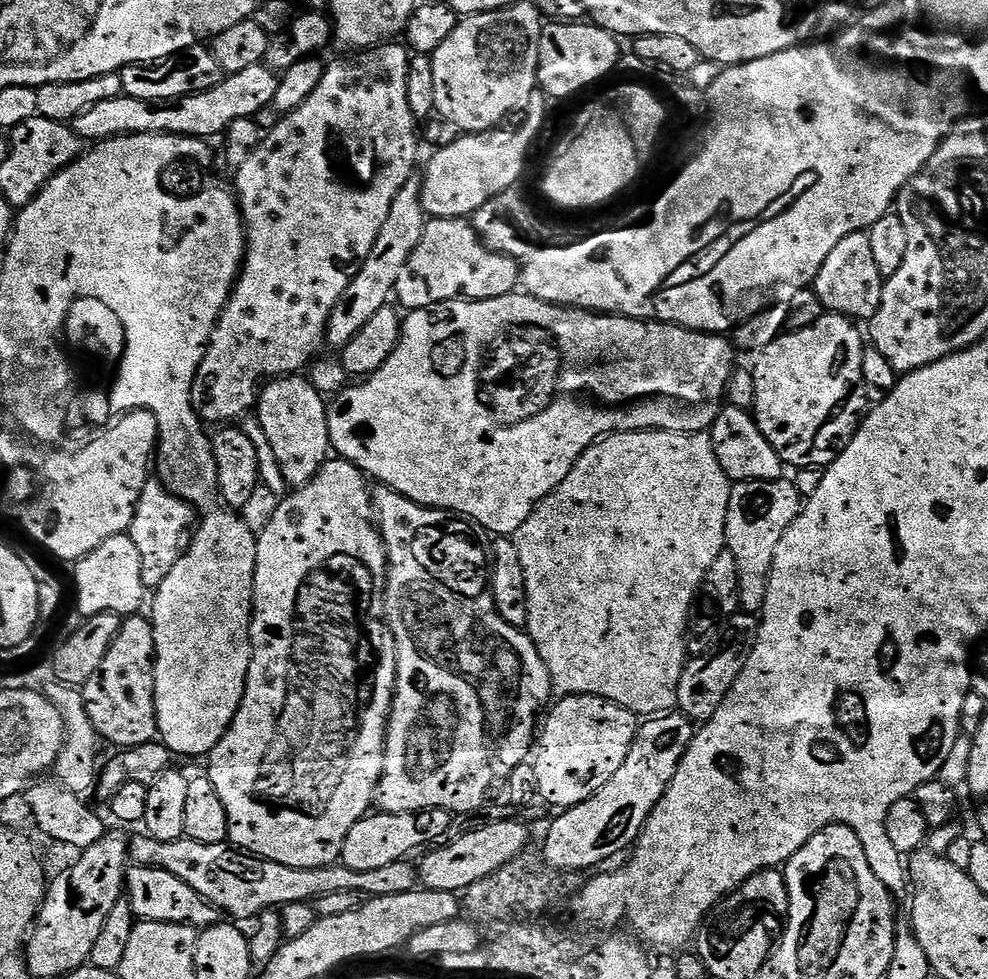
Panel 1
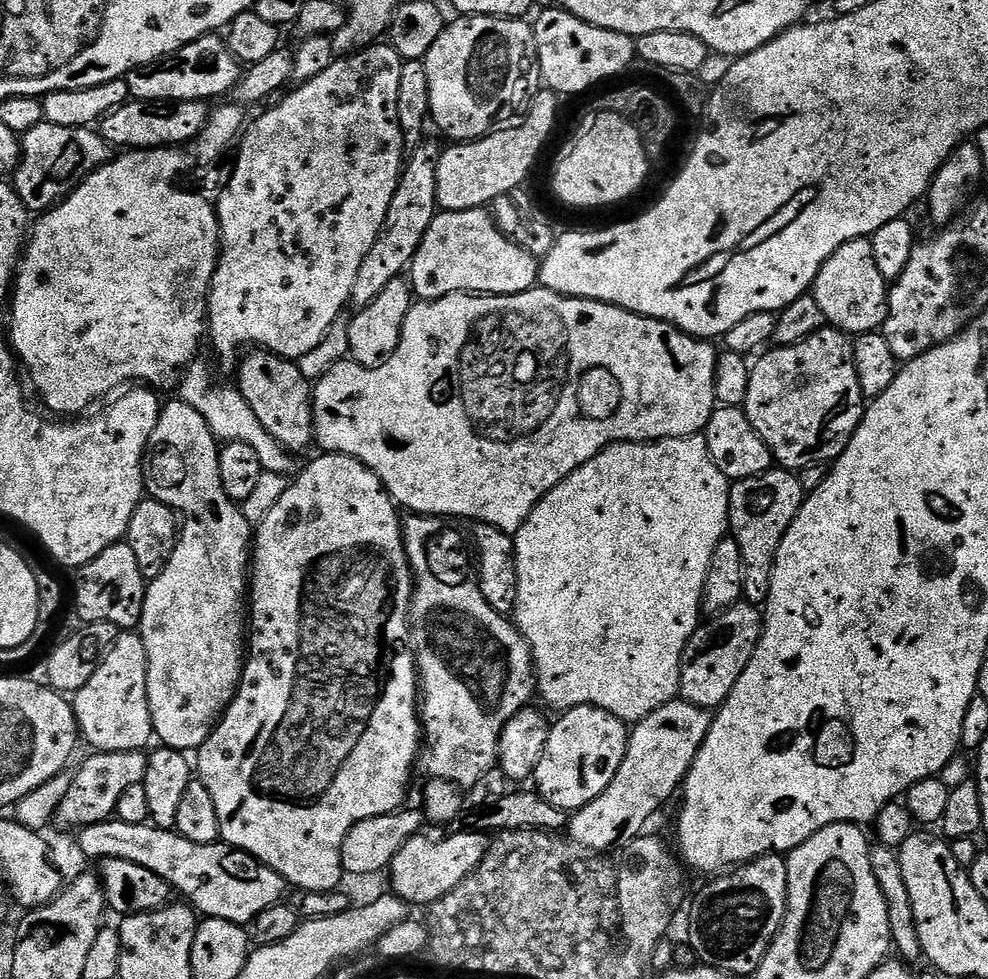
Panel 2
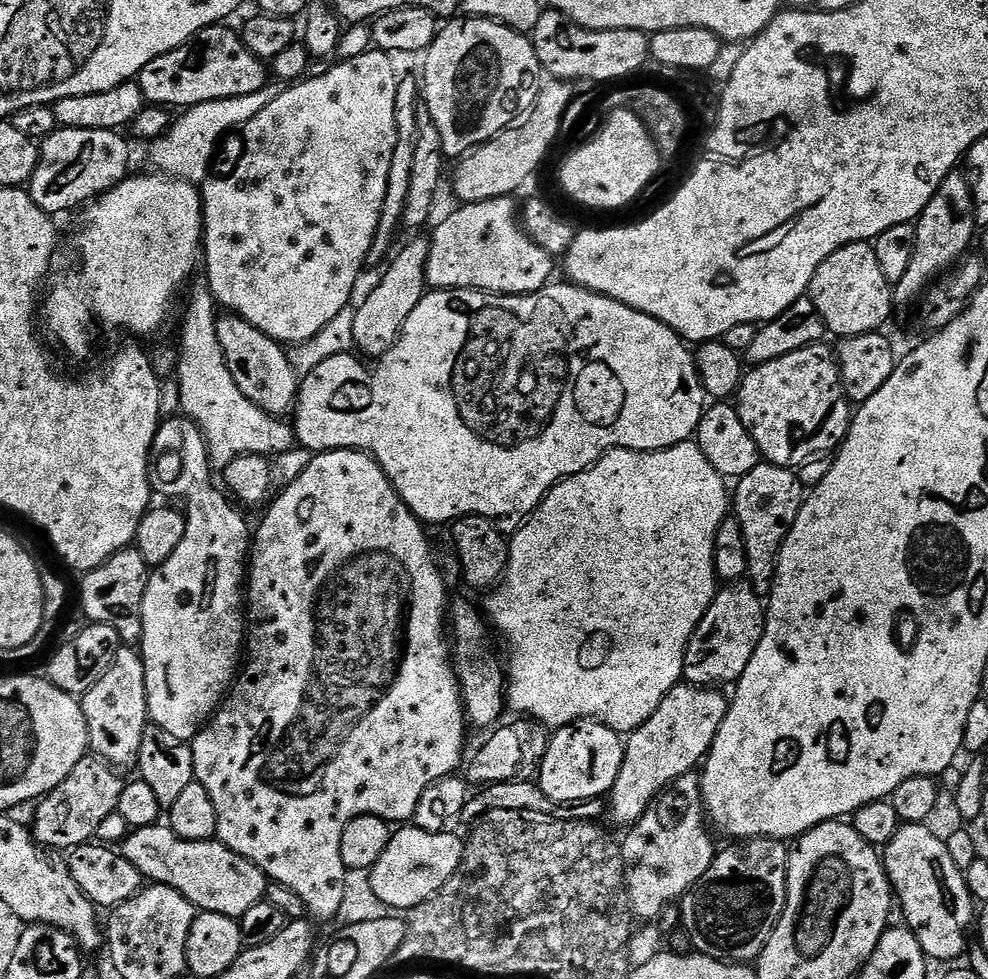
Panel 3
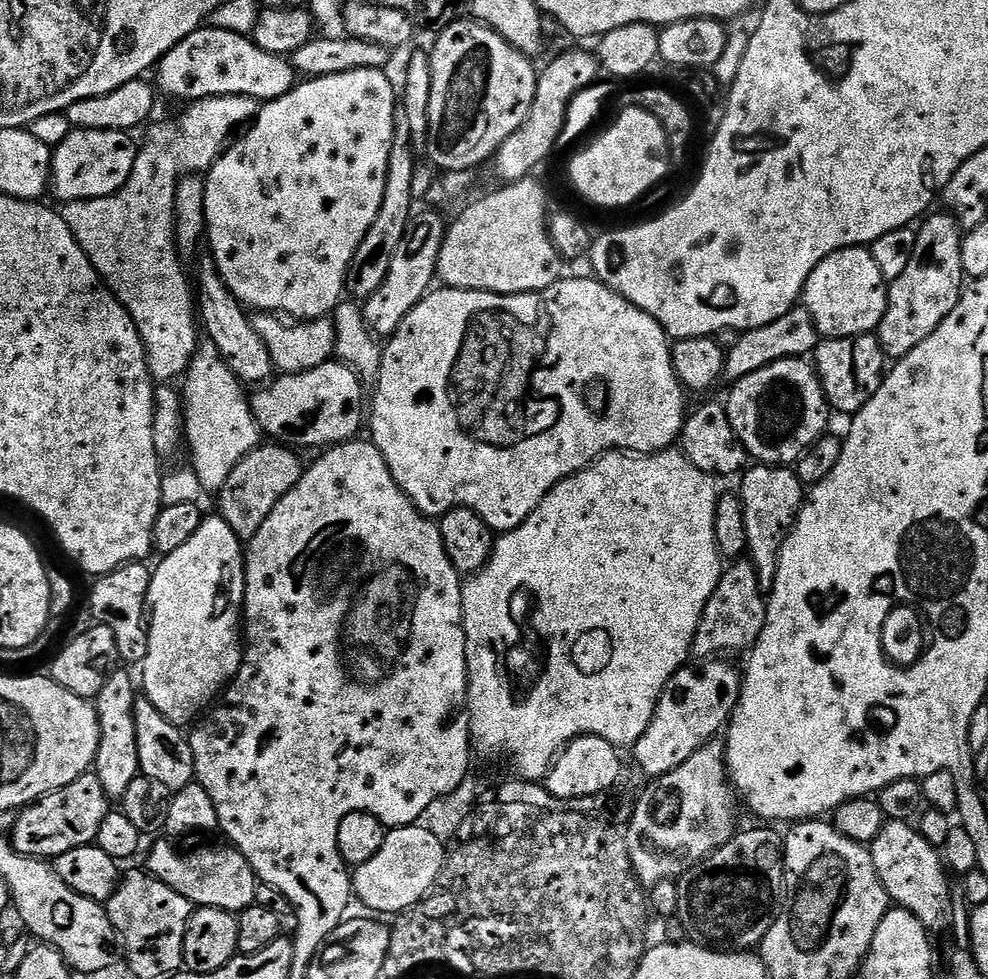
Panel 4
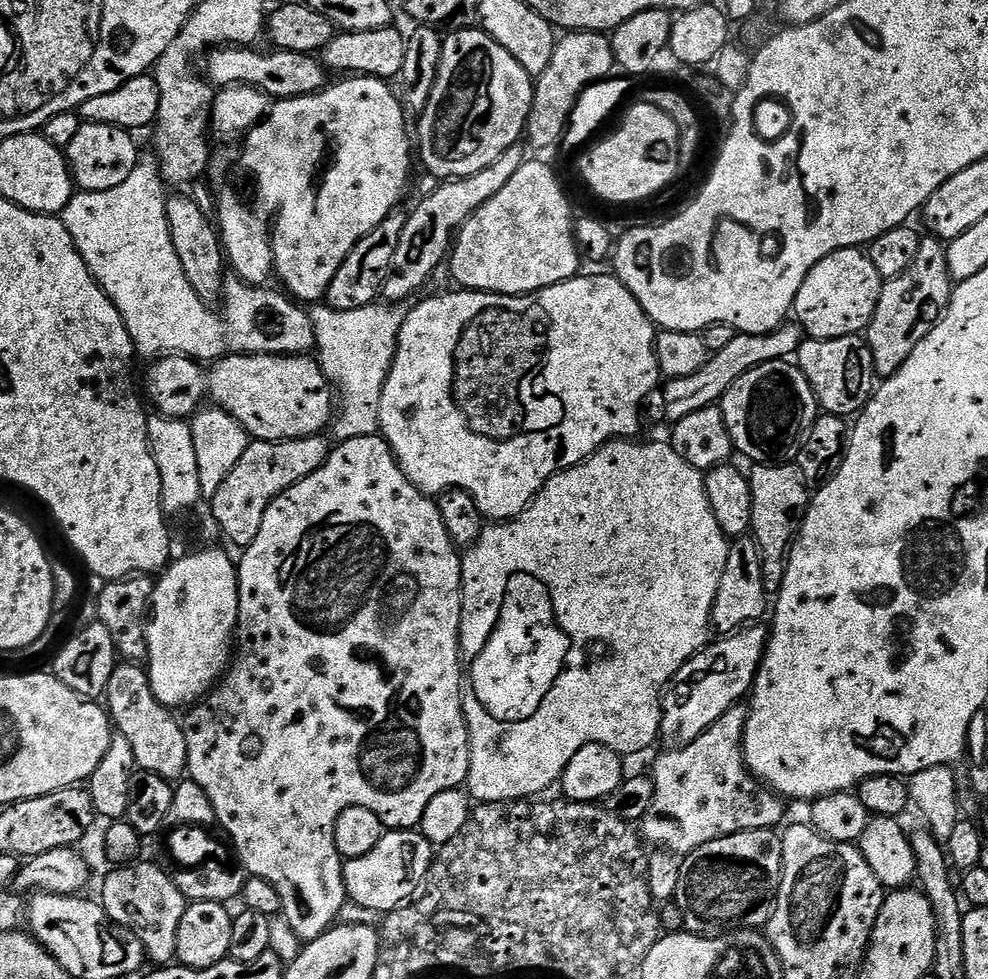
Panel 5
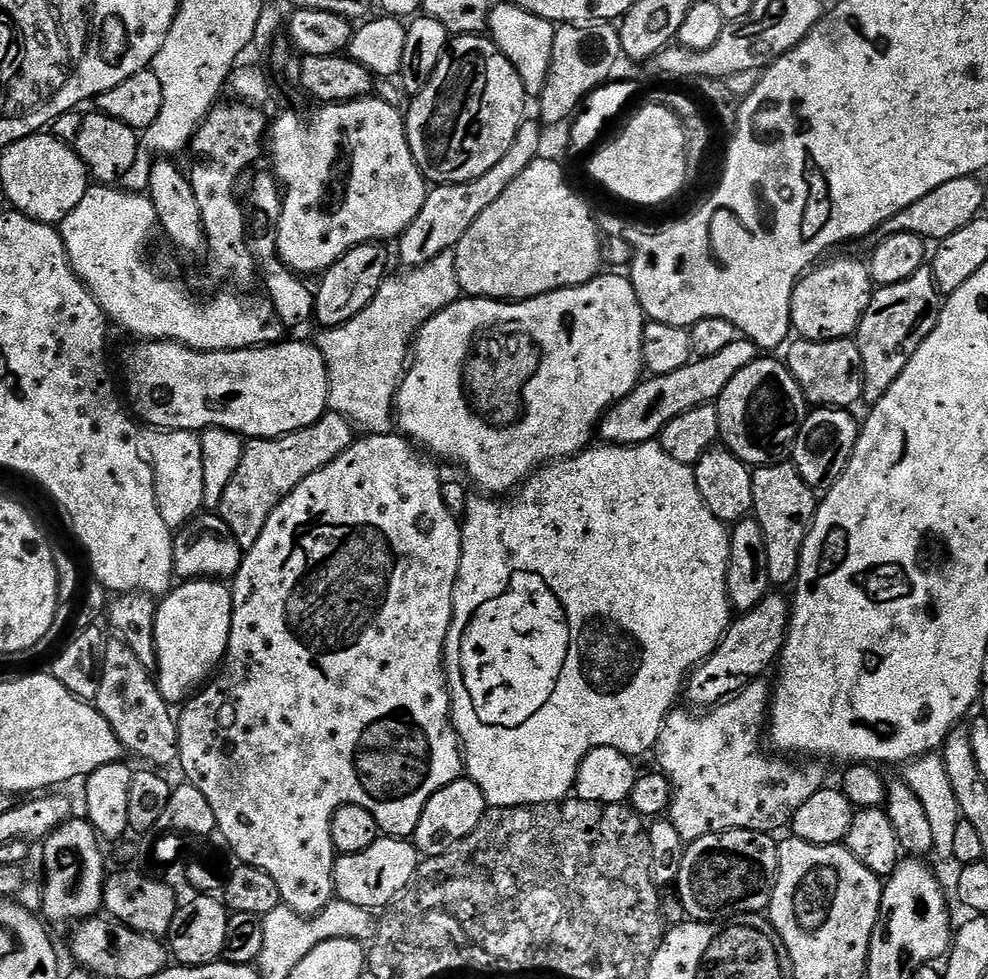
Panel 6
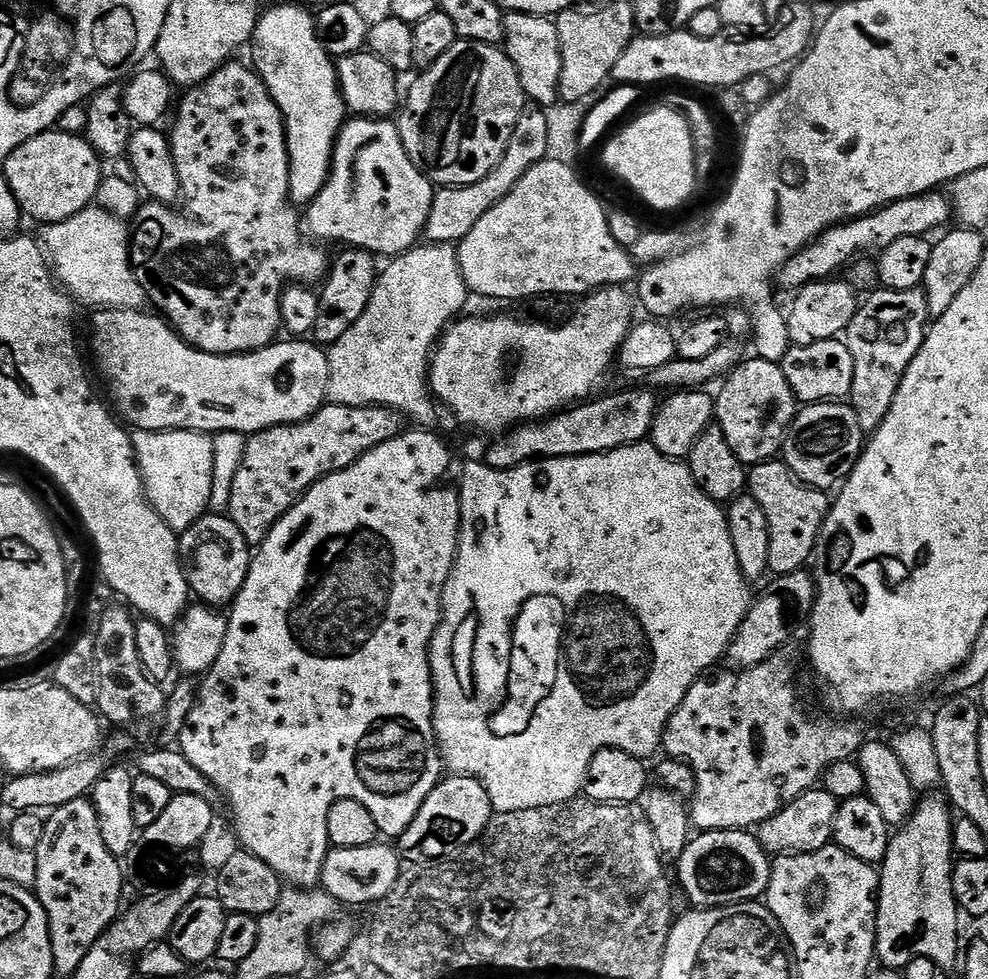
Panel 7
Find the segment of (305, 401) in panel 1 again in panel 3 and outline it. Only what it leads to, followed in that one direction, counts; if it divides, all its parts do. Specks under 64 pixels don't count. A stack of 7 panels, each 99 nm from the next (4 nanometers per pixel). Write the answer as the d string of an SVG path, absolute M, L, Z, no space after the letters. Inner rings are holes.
M220 314L216 317L218 342L222 345L222 354L226 354L226 366L230 366L230 375L234 382L254 406L266 414L284 418L295 409L296 395L300 393L301 377L290 362L285 345L279 340L262 334L250 322L235 314Z

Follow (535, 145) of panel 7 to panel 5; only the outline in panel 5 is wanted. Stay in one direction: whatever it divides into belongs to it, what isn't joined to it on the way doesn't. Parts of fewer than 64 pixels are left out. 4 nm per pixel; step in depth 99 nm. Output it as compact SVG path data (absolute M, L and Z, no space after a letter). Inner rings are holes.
M523 143L515 144L510 146L510 150L502 150L502 154L498 154L498 158L486 166L486 170L478 170L478 174L454 180L444 180L441 188L434 189L416 209L408 212L406 230L402 230L392 269L384 283L382 296L385 301L404 302L400 300L410 299L435 274L436 267L443 260L445 263L460 227L482 206L486 206L494 194L499 194L506 187L506 182L514 178L514 174L518 174L526 159L524 148Z

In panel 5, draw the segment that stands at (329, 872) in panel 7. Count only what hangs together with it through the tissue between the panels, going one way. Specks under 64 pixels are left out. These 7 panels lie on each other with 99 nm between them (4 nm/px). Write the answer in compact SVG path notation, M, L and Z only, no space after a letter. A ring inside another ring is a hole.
M388 830L370 850L370 854L362 854L362 858L344 860L342 864L342 879L344 888L348 892L348 900L358 906L366 907L369 910L376 910L382 913L390 913L399 908L400 905L408 903L413 894L420 889L421 884L428 877L428 871L434 859L434 846L423 832L419 830Z

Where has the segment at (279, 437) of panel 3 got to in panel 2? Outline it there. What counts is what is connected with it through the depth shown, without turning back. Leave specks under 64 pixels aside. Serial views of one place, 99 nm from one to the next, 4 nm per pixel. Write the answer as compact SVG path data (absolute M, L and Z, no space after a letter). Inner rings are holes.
M197 358L189 364L178 385L178 396L185 404L198 410L202 418L206 418L206 426L216 435L217 441L224 444L246 442L246 446L254 446L254 454L258 454L258 462L265 473L273 472L276 476L291 477L297 471L297 457L287 452L274 438L274 434L270 434L270 430L266 430L266 426L258 422L254 410L250 410L250 402L242 398L239 387L223 388L216 384L211 366L203 358Z

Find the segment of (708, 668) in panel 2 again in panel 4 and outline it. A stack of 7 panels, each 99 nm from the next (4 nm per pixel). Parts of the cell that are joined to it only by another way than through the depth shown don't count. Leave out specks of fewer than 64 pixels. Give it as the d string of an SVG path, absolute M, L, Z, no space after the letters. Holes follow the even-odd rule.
M741 558L729 563L720 573L720 581L714 594L710 594L710 602L706 602L706 610L694 634L691 655L695 659L697 656L697 661L707 662L728 654L724 652L743 653L751 649L762 634L762 626L766 626L767 613L766 596L758 586L758 574L752 561Z

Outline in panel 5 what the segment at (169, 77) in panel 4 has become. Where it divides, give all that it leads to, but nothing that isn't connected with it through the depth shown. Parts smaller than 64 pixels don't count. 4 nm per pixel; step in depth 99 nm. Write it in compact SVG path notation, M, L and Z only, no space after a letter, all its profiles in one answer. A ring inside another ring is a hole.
M225 46L211 49L206 56L207 79L220 88L245 84L251 88L257 88L259 92L265 92L273 101L313 96L315 92L321 92L329 83L329 73L315 55L279 50L272 50L272 53L255 52L256 50L252 46Z

